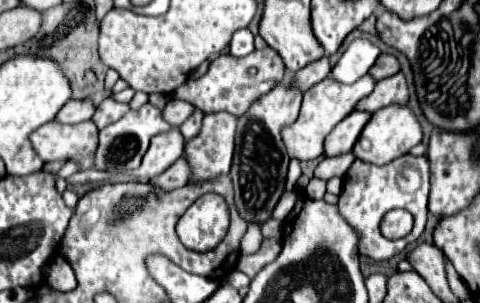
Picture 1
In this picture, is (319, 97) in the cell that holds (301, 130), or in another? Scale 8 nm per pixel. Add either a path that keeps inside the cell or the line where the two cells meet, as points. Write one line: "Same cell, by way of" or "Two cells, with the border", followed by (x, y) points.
Same cell, by way of (312, 126)

